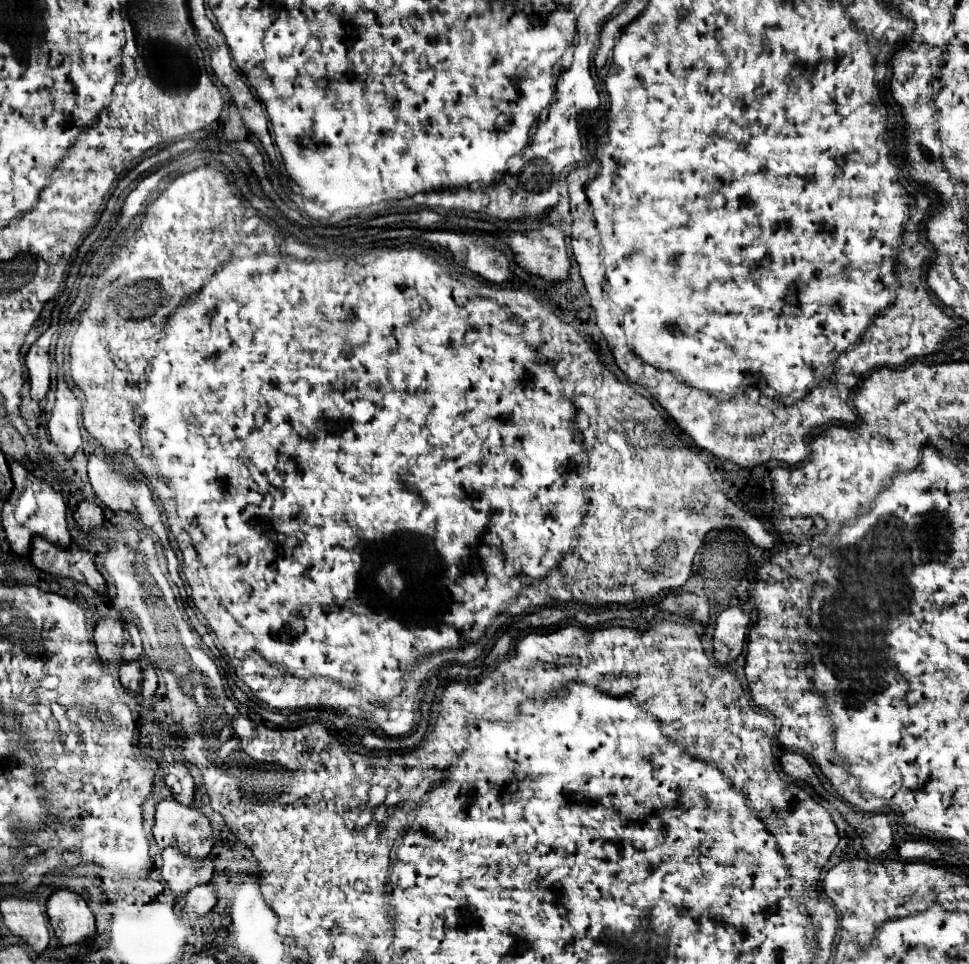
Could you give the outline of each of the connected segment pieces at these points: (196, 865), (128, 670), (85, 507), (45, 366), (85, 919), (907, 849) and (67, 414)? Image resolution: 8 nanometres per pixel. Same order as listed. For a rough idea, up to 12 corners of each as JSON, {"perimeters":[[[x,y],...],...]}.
{"perimeters":[[[178,848],[162,852],[162,876],[174,894],[206,884],[214,860],[188,858]],[[140,660],[120,664],[120,682],[132,692],[140,690]],[[82,500],[74,518],[82,530],[102,524],[104,512],[96,502]],[[40,336],[26,354],[30,396],[50,386],[50,338]],[[66,888],[48,896],[46,912],[64,944],[94,934],[86,900]],[[906,840],[897,848],[902,860],[940,860],[929,840]],[[62,374],[48,432],[68,458],[82,444],[82,398]]]}

